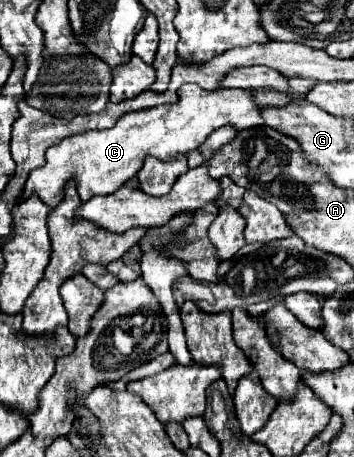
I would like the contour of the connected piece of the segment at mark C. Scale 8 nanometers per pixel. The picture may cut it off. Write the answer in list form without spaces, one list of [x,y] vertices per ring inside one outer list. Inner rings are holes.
[[[290,77],[288,91],[276,91],[270,87],[246,91],[246,89],[202,89],[196,83],[184,83],[178,89],[178,103],[158,105],[142,111],[132,111],[122,115],[112,129],[106,131],[88,131],[82,135],[72,135],[58,145],[46,151],[46,165],[38,167],[28,175],[22,199],[30,197],[38,191],[38,197],[48,207],[58,207],[64,195],[64,185],[68,179],[76,181],[76,189],[80,199],[86,203],[96,195],[110,195],[118,191],[128,179],[132,179],[140,167],[144,157],[150,153],[156,159],[176,159],[178,155],[190,153],[200,147],[206,137],[224,127],[232,125],[236,131],[244,131],[250,127],[262,125],[262,107],[286,107],[298,99],[306,99],[308,91],[316,85],[312,79]]]

